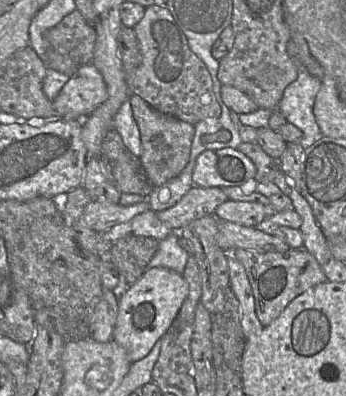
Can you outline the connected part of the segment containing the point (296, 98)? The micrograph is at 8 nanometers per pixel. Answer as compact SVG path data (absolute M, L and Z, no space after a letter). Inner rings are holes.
M297 61L297 68L297 79L285 88L278 111L288 123L302 131L301 145L305 149L324 137L313 113L321 80L312 76L299 61Z

